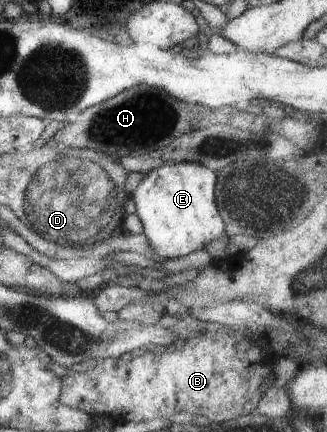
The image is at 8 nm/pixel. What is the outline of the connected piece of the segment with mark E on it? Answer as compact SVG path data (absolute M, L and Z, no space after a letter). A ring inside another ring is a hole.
M167 162L142 175L135 190L129 196L135 204L135 214L142 224L142 233L148 239L156 258L176 259L196 250L224 235L224 224L217 212L214 186L217 171L194 162Z

